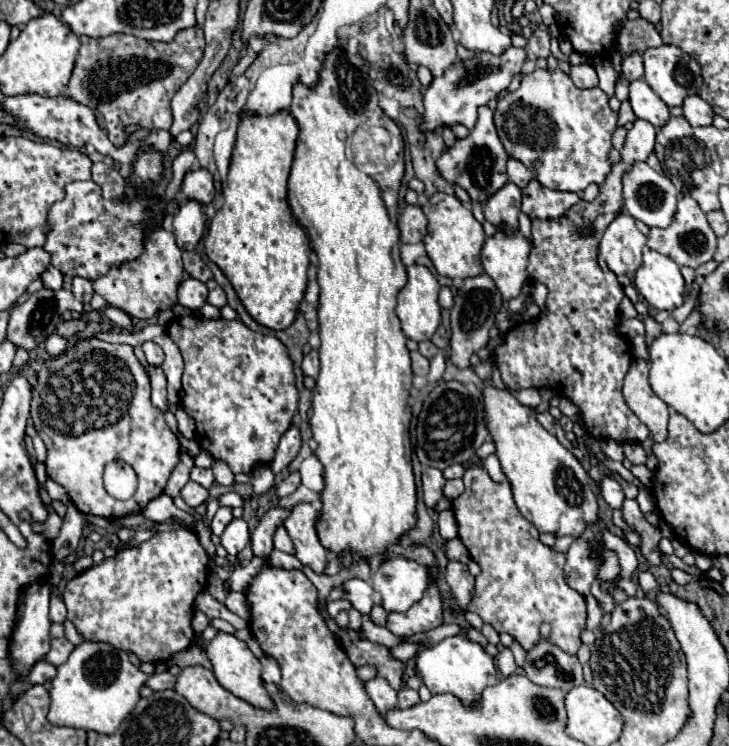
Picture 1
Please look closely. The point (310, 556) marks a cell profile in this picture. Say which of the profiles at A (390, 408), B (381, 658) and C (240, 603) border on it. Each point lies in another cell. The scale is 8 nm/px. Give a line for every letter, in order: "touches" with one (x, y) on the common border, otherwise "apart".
A: touches (317, 535)
B: apart
C: apart

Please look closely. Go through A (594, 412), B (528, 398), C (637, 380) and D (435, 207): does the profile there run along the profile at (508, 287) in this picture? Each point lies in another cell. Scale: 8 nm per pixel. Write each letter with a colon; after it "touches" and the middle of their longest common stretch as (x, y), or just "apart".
A: touches (527, 262)
B: apart
C: apart
D: touches (480, 255)

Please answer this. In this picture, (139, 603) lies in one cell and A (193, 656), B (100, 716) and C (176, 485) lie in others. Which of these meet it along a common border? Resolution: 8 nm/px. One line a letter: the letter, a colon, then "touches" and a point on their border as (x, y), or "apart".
A: touches (180, 651)
B: touches (107, 643)
C: apart

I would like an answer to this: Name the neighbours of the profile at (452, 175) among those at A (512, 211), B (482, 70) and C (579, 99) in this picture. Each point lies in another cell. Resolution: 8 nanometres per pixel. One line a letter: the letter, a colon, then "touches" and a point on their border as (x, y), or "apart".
A: touches (494, 193)
B: touches (477, 115)
C: touches (499, 136)

